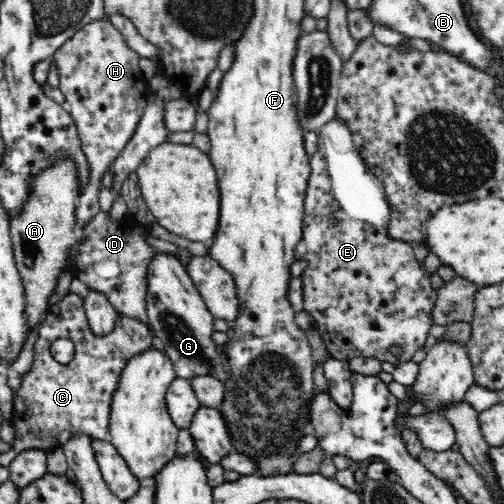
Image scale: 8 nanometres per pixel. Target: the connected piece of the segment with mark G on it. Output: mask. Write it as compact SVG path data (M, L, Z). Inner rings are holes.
M155 252L149 260L147 284L148 322L155 336L164 343L176 377L190 379L210 375L224 382L228 378L228 369L222 352L223 346L212 341L216 332L212 327L214 315L194 287L178 254Z

